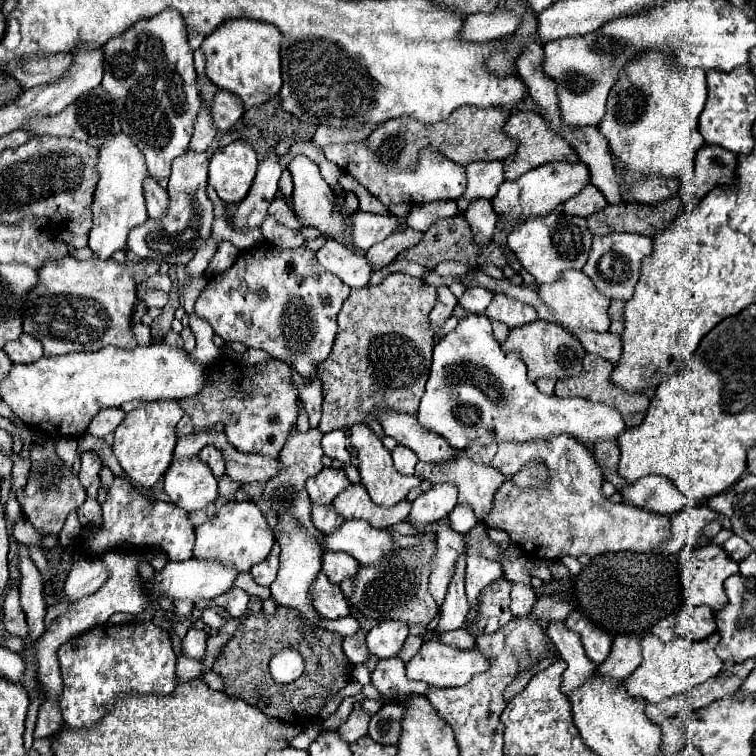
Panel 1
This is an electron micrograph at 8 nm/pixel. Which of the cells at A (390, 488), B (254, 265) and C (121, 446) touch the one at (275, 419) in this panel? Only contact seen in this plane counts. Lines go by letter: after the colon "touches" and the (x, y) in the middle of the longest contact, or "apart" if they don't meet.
A: apart
B: touches (284, 362)
C: touches (179, 418)

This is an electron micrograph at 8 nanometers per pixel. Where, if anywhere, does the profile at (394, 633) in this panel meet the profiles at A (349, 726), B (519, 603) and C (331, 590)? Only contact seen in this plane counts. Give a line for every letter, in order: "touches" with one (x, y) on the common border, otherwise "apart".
A: apart
B: apart
C: apart

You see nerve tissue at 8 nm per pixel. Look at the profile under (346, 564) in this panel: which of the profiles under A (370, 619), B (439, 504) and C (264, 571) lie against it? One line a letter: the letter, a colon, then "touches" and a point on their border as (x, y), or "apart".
A: touches (350, 577)
B: apart
C: apart

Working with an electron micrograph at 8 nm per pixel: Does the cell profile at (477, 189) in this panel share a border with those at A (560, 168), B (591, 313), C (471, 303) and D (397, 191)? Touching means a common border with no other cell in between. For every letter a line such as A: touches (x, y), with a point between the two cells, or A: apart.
A: touches (498, 189)
B: apart
C: apart
D: touches (464, 181)

